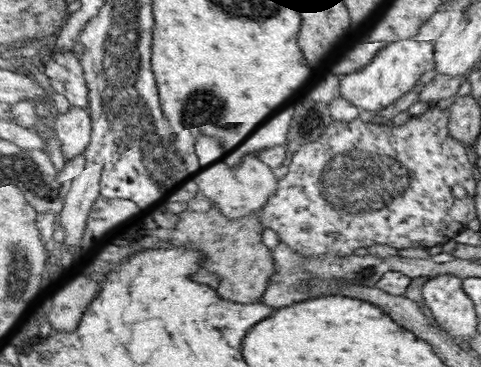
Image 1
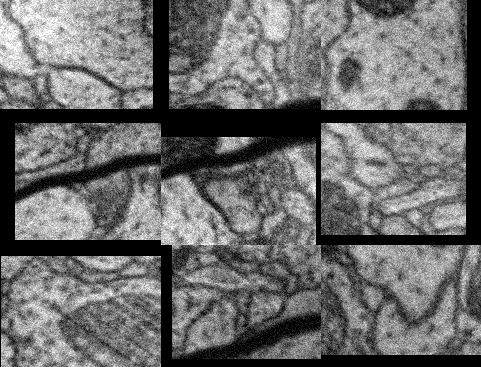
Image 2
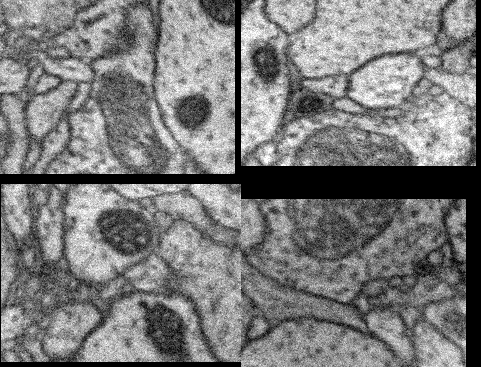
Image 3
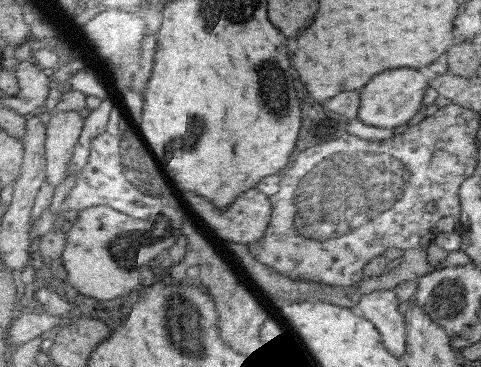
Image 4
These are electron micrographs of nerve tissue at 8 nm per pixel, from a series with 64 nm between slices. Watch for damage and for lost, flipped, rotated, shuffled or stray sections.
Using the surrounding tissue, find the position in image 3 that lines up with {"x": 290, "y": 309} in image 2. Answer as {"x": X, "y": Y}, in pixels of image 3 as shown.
{"x": 359, "y": 319}

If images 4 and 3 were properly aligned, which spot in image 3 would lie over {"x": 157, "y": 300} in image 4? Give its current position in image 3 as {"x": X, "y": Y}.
{"x": 141, "y": 313}

